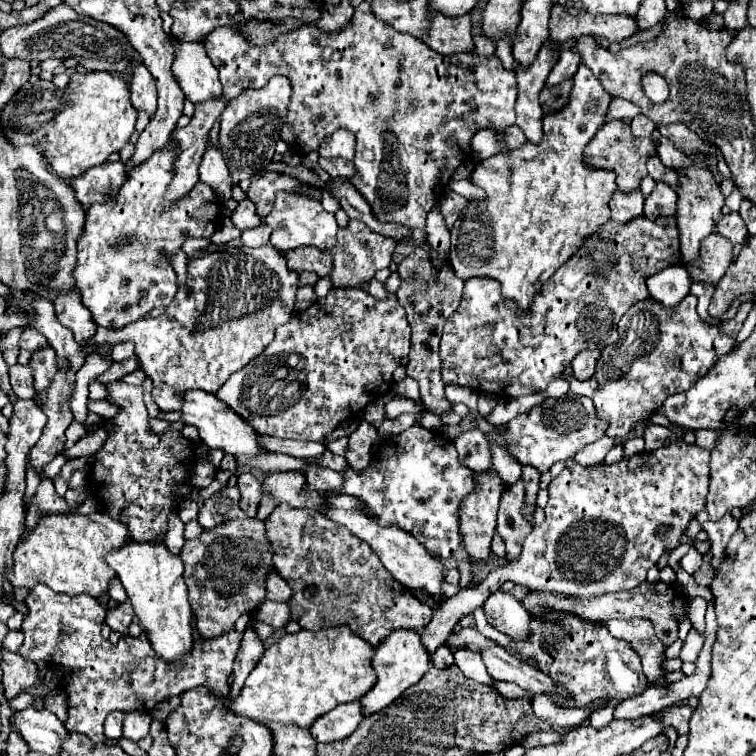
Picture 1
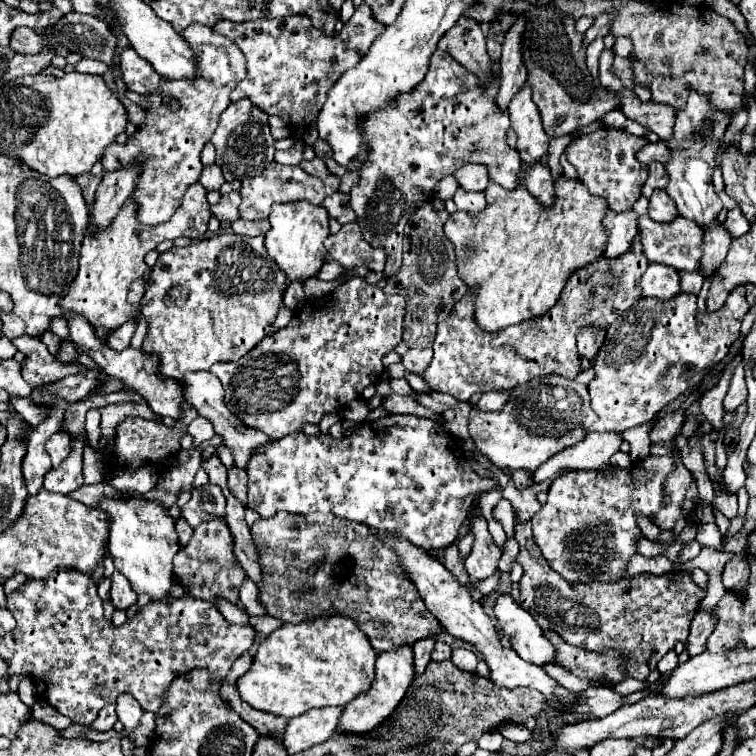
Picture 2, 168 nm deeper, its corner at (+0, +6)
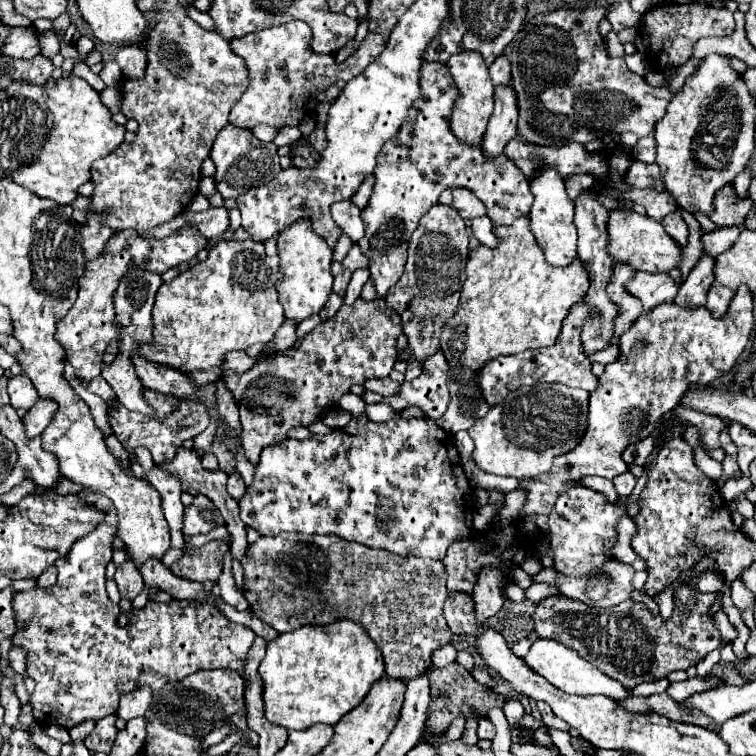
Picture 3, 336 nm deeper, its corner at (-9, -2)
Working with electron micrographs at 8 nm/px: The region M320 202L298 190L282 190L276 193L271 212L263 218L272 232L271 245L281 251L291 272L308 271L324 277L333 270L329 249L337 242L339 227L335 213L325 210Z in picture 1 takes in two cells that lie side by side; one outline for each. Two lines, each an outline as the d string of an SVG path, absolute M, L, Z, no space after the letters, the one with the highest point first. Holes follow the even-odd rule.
M298 190L276 193L271 212L263 218L272 232L271 245L279 251L295 250L301 246L316 246L322 251L333 248L339 227L335 213L325 210L320 202L321 200L310 198Z
M301 246L295 250L281 251L291 272L308 271L320 277L329 275L333 270L333 259L329 250L319 250L316 246Z

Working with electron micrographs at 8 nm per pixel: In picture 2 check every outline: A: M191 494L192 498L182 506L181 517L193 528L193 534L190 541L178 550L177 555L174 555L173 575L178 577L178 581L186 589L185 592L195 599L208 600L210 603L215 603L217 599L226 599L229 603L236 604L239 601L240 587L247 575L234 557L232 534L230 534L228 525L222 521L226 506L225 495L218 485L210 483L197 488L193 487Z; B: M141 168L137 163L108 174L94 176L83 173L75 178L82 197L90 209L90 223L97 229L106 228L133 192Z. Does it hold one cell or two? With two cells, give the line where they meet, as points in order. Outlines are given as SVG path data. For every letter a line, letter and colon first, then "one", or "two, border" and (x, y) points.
A: two, border (221, 519), (214, 517), (201, 522), (193, 529)
B: two, border (103, 175), (97, 185), (93, 205), (90, 210)

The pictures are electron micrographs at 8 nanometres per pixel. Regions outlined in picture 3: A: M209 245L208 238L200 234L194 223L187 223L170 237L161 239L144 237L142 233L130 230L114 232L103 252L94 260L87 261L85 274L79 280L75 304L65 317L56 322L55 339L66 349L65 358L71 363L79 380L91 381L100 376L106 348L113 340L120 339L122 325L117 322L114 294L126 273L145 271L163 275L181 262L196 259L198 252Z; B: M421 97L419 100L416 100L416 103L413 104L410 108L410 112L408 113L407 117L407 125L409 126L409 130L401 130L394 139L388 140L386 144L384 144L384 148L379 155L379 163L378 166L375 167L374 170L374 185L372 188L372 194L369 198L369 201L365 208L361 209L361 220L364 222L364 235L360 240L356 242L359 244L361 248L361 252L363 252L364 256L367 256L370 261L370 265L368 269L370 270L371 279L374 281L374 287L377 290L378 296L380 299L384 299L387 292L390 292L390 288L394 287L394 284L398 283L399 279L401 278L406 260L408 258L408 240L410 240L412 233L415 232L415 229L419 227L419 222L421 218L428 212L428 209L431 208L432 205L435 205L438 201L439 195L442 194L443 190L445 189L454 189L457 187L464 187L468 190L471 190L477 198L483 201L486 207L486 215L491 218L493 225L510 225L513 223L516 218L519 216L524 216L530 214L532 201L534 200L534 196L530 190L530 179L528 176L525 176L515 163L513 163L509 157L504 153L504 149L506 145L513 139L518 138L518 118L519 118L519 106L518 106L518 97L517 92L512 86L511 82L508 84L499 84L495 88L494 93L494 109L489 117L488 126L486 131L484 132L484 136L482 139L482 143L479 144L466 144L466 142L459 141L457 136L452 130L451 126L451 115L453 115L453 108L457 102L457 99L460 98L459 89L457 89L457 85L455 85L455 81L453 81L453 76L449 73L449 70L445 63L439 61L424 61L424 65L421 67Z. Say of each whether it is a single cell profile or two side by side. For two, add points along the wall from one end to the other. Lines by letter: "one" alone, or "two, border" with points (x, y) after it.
A: one
B: two, border (482, 143), (482, 151), (488, 157), (504, 153)

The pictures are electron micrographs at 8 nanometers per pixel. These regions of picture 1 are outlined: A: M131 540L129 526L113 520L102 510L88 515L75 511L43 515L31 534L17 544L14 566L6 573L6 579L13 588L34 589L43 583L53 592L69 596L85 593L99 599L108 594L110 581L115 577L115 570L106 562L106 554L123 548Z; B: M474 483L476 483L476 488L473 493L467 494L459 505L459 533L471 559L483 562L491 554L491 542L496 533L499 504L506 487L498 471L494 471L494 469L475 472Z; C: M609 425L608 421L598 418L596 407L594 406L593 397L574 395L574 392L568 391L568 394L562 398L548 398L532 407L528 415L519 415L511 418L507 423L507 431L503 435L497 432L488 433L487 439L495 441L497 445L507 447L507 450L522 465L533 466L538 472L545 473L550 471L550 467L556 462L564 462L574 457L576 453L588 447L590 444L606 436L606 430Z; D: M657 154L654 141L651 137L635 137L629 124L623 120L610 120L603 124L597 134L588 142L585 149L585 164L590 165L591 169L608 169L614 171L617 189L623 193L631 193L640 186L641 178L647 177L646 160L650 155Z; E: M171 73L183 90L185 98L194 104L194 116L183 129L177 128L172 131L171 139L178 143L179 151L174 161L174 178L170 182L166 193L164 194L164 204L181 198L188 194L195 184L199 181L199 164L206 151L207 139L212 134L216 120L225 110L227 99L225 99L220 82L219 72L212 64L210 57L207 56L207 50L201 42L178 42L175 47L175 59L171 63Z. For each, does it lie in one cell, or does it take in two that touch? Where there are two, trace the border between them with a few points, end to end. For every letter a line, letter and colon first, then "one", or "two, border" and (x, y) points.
A: one
B: one
C: one
D: one
E: two, border (224, 99), (211, 98), (208, 101), (194, 104)

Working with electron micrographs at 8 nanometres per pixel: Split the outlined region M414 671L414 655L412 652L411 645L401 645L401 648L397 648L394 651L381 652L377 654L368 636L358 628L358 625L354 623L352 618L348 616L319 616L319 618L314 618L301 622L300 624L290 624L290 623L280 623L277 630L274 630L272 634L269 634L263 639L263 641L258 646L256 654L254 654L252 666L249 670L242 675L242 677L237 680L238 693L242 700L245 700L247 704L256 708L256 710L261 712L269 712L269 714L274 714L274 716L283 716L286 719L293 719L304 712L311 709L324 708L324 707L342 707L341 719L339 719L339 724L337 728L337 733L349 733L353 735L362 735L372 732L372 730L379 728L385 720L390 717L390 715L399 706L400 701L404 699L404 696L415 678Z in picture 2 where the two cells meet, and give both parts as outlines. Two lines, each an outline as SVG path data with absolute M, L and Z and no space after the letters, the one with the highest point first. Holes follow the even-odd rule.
M319 616L319 618L314 618L301 622L300 624L290 624L290 623L280 623L277 630L274 630L272 634L269 634L263 639L263 641L258 646L256 654L254 654L252 666L249 670L242 675L242 677L237 680L238 693L242 700L245 700L247 704L256 708L256 710L261 712L269 712L269 714L274 714L274 716L283 716L286 719L293 719L304 712L311 709L324 708L324 707L345 707L346 704L350 703L353 698L356 698L358 694L366 692L372 684L372 679L374 679L374 667L376 663L377 652L370 644L368 636L358 628L358 625L354 623L352 618L348 616Z
M401 645L401 648L397 648L394 651L379 653L376 657L374 679L372 679L370 688L366 692L358 694L350 703L342 707L337 733L362 735L379 728L396 710L400 701L404 699L415 676L414 655L411 645Z

